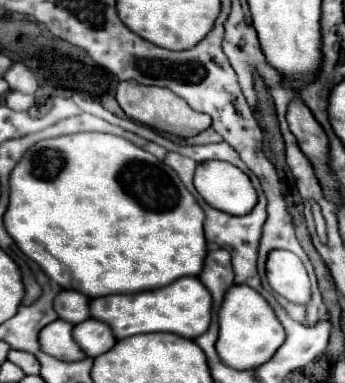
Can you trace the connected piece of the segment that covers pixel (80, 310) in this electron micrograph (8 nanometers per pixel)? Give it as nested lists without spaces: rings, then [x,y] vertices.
[[[63,290],[55,298],[55,312],[61,320],[65,320],[69,324],[79,324],[79,322],[91,318],[89,302],[91,300],[85,294],[79,294],[75,290]]]

